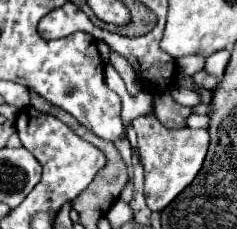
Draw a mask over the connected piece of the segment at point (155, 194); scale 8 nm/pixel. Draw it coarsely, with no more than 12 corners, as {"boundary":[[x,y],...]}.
{"boundary":[[136,118],[144,194],[162,212],[200,172],[204,128]]}

